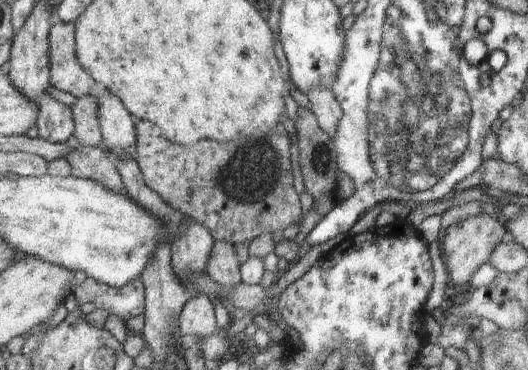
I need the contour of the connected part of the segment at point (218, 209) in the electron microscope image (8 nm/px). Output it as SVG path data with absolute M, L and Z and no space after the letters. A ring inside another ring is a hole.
M138 122L135 129L133 156L142 171L144 182L177 214L203 224L214 239L236 246L248 240L252 241L261 234L285 229L295 222L301 227L305 214L302 213L299 195L293 188L288 132L282 133L274 129L268 136L262 136L262 140L242 138L230 144L218 144L216 140L200 140L198 144L188 148L164 138L162 130L150 122Z

